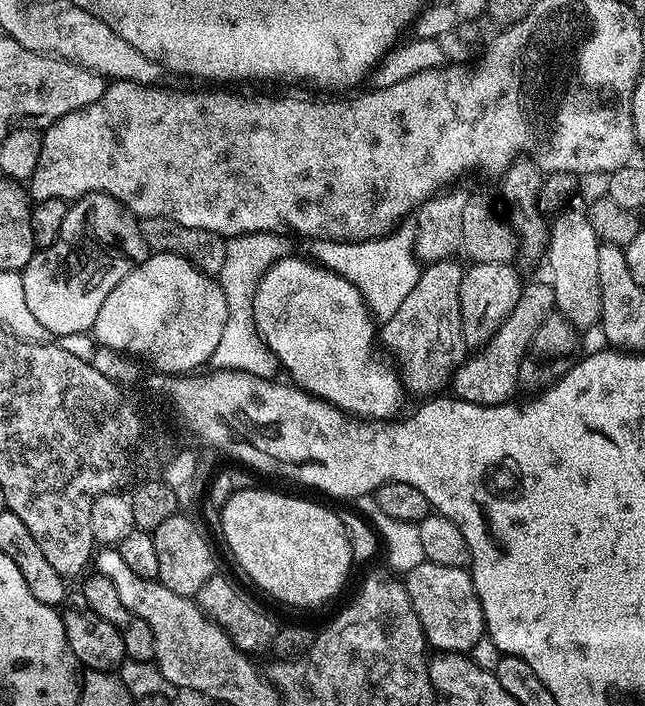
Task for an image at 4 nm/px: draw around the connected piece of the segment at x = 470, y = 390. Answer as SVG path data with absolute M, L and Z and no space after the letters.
M525 283L520 290L520 297L506 322L498 330L490 342L483 345L477 356L469 355L464 363L456 369L454 377L455 395L466 402L474 402L482 406L507 404L520 388L520 367L522 358L528 352L534 334L538 334L538 326L546 322L548 316L553 315L556 306L554 290L551 283Z

